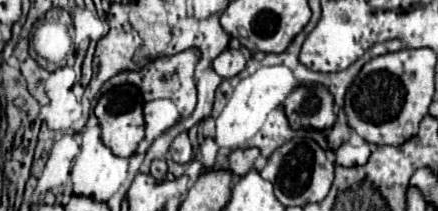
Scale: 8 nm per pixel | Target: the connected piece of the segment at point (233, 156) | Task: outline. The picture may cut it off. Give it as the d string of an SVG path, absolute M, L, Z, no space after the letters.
M245 148L245 150L233 150L227 158L227 168L235 174L235 176L243 176L253 168L255 158L259 156L257 148Z

